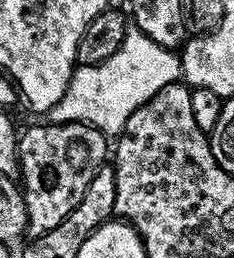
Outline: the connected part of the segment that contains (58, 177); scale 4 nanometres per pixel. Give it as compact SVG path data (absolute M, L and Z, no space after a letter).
M58 122L56 124L44 124L45 126L33 126L29 131L20 135L17 143L17 165L19 167L19 182L25 195L25 207L27 208L27 234L29 238L43 236L43 232L51 232L79 200L83 200L83 192L87 184L99 172L99 168L106 165L105 142L106 135L85 122Z

